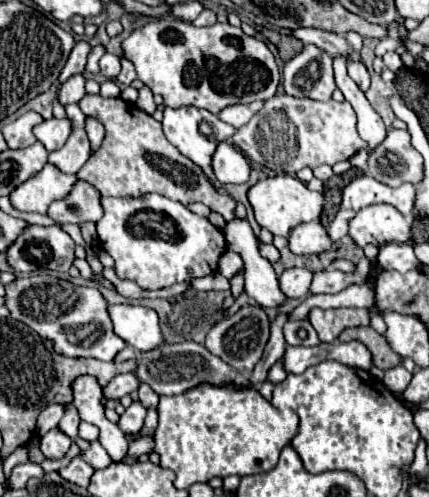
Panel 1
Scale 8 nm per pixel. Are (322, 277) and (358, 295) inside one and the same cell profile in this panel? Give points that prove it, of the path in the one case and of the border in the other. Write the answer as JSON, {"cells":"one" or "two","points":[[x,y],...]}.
{"cells":"two","points":[[310,294],[337,294],[338,292],[341,292],[342,290],[349,288],[352,284],[362,285],[363,283],[366,283],[368,280],[370,280]]}

